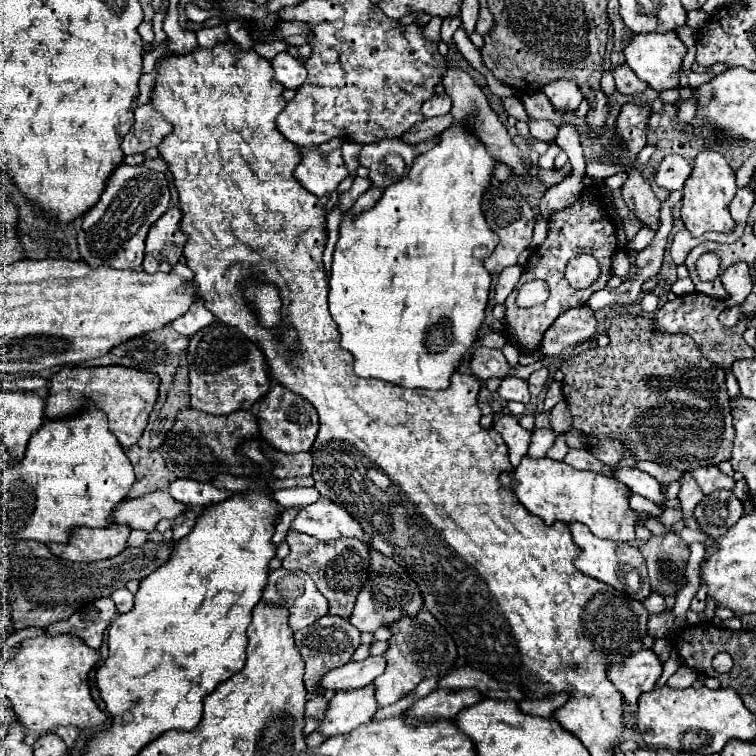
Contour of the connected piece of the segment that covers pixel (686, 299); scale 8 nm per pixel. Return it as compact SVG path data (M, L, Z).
M689 293L689 295L677 297L673 301L667 301L659 311L655 311L655 323L665 333L685 333L685 335L693 337L705 359L709 359L711 363L721 365L725 371L729 371L733 361L751 359L755 355L755 351L743 339L743 333L747 327L745 317L741 317L737 327L731 327L731 329L723 327L717 321L717 317L723 309L725 309L725 301L721 301L721 299L713 299L703 293Z

